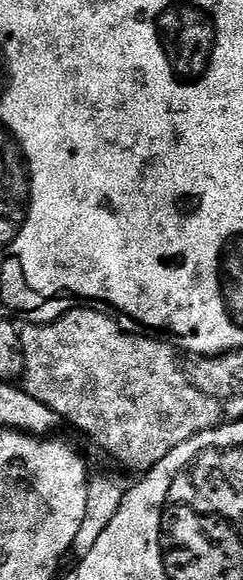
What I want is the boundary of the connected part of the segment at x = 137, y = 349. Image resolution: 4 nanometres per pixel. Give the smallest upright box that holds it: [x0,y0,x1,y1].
[21,307,224,473]

